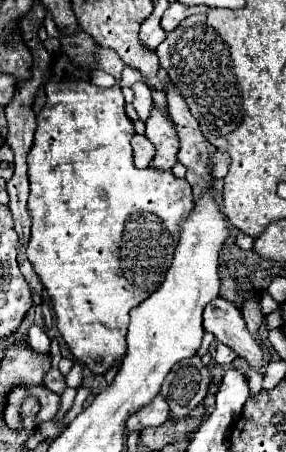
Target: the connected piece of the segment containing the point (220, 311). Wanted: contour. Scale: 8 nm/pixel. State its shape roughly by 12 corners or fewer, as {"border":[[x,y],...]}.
{"border":[[223,298],[203,310],[203,328],[265,372],[241,312]]}

